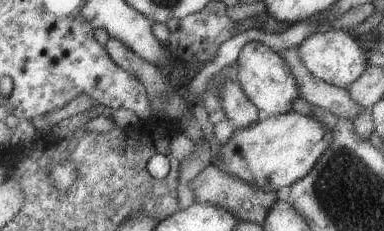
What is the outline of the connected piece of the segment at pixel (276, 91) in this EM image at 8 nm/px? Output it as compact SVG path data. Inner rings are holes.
M249 41L239 50L235 80L262 117L285 113L290 110L292 101L299 96L288 65L276 51L259 41Z

